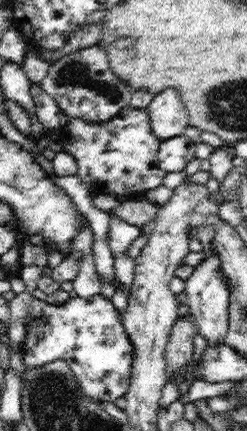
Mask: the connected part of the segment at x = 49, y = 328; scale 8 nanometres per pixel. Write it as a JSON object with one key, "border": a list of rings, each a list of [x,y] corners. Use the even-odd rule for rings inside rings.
{"border":[[[102,294],[88,298],[76,296],[61,304],[51,304],[45,300],[32,298],[30,321],[23,342],[25,367],[43,367],[46,363],[64,360],[70,366],[71,373],[74,374],[75,381],[86,398],[101,403],[114,403],[116,399],[125,397],[128,392],[134,364],[134,345],[126,334],[118,309],[114,307],[112,300]]]}

